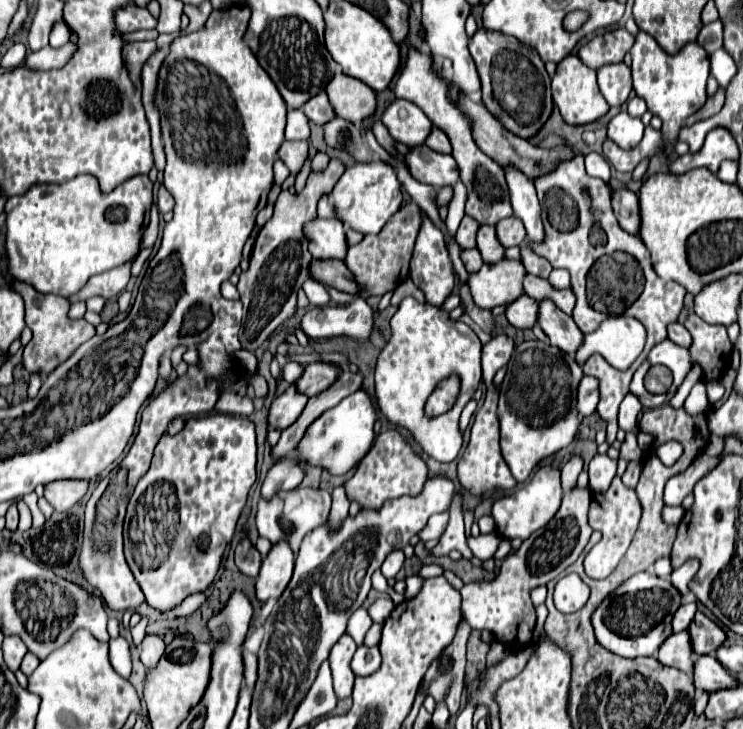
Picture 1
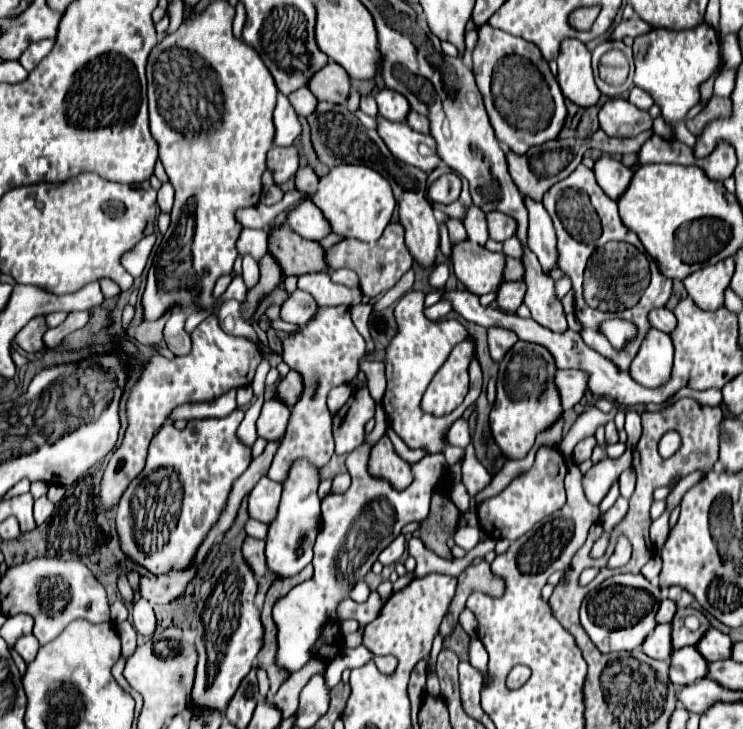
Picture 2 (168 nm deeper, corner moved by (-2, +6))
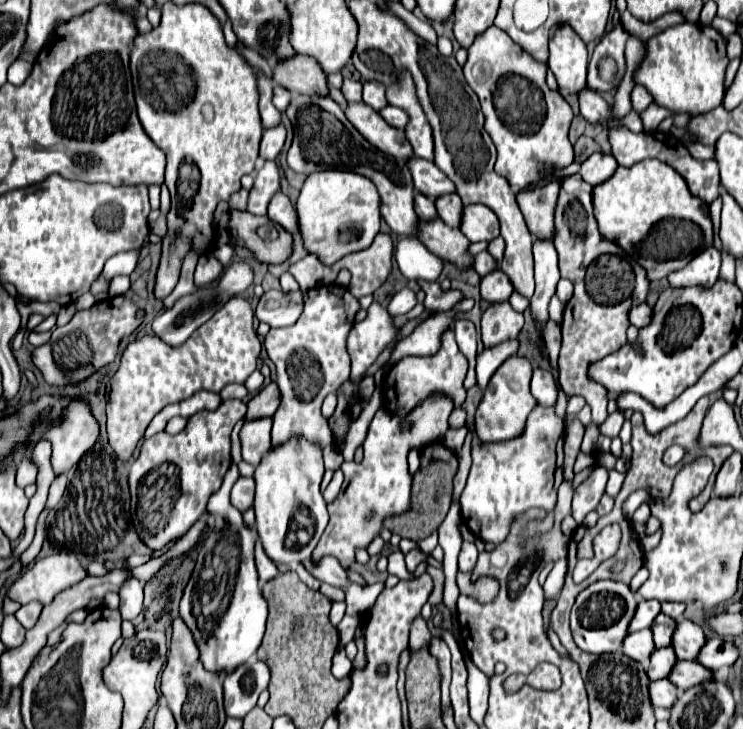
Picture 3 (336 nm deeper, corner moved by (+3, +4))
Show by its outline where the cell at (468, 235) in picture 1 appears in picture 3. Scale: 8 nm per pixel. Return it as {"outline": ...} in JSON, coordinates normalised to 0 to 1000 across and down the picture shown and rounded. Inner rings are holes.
{"outline":[[[556,215],[548,226],[556,237],[556,248],[559,248],[563,263],[580,273],[588,273],[591,267],[599,267],[599,265],[612,265],[612,257],[604,248],[604,243],[599,243],[583,224]],[[588,251],[591,251],[591,257],[588,257]]]}

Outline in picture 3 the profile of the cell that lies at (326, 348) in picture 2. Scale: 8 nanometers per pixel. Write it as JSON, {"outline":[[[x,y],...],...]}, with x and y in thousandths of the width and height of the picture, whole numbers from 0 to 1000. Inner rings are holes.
{"outline":[[[432,391],[432,394],[416,396],[410,402],[410,424],[397,446],[384,449],[384,451],[365,451],[357,460],[357,479],[362,484],[362,492],[370,501],[373,528],[378,534],[378,556],[367,569],[367,591],[365,591],[365,599],[367,599],[365,613],[367,616],[373,610],[381,610],[384,605],[389,605],[389,599],[410,599],[413,605],[427,605],[427,610],[432,610],[432,613],[440,613],[443,608],[448,608],[443,575],[437,575],[432,569],[432,553],[443,539],[454,536],[462,523],[470,520],[472,490],[467,481],[467,460],[478,443],[475,435],[480,429],[480,424],[483,424],[483,416],[470,402],[470,396],[454,394],[454,391]]]}

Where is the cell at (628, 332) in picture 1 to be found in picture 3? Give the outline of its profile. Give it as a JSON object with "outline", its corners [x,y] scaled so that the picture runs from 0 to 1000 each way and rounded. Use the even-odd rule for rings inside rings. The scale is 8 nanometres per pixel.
{"outline":[[[650,344],[650,347],[645,347],[642,353],[639,353],[639,361],[637,361],[637,369],[647,377],[647,380],[653,380],[655,374],[661,374],[664,369],[669,369],[672,364],[669,364],[669,358],[664,358],[664,353],[658,353],[658,347],[655,344]]]}

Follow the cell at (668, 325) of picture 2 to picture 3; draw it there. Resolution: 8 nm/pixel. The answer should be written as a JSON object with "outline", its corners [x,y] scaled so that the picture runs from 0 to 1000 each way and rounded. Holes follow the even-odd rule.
{"outline":[[[863,416],[863,418],[852,421],[849,429],[847,429],[849,446],[855,446],[855,449],[860,449],[860,451],[865,451],[868,446],[873,446],[876,438],[879,438],[879,424],[876,424],[871,416]]]}

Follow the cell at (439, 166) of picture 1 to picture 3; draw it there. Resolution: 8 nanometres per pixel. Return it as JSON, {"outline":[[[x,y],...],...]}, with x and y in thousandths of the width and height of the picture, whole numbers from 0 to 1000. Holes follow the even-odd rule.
{"outline":[[[470,141],[467,150],[464,150],[464,158],[502,202],[513,204],[515,210],[524,210],[526,215],[542,218],[542,221],[556,215],[556,204],[553,204],[553,199],[545,188],[545,180],[529,177],[497,144]]]}

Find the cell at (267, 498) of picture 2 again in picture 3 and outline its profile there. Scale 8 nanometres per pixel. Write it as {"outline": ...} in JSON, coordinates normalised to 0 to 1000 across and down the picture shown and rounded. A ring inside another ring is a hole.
{"outline":[[[322,654],[311,674],[311,693],[324,704],[341,695],[341,654]]]}

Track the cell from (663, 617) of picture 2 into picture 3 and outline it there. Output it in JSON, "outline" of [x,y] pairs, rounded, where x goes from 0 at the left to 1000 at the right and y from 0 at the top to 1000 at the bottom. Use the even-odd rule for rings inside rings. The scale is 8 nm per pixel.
{"outline":[[[871,822],[860,824],[860,833],[857,833],[857,841],[847,857],[847,866],[852,868],[852,866],[863,866],[863,863],[876,860],[882,846],[890,841],[887,830],[890,830],[887,824],[871,824]]]}

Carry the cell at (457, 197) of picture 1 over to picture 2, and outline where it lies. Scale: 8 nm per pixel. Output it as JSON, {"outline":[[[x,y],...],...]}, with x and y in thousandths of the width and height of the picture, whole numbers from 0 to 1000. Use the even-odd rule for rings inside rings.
{"outline":[[[602,361],[590,364],[588,370],[580,370],[577,377],[577,388],[583,396],[595,396],[606,376],[606,365]]]}

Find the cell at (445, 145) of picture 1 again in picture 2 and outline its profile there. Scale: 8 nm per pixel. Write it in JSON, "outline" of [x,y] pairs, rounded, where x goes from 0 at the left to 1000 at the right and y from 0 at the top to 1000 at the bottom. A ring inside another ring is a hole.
{"outline":[[[555,150],[552,158],[546,160],[546,171],[555,174],[557,180],[563,180],[563,182],[579,182],[579,169],[576,169],[576,163],[573,163],[571,158],[560,155],[557,150]]]}

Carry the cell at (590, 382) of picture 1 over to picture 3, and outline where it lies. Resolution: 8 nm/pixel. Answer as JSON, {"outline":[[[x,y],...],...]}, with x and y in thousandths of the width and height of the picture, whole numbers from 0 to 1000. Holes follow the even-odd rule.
{"outline":[[[720,506],[715,520],[715,539],[725,550],[725,556],[744,558],[752,542],[752,523],[739,506]]]}

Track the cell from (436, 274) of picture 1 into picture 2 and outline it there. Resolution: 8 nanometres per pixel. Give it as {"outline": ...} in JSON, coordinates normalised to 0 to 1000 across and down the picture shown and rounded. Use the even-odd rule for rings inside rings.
{"outline":[[[428,141],[425,152],[412,160],[415,171],[417,171],[417,191],[420,191],[420,202],[425,207],[425,215],[431,224],[450,229],[452,226],[452,215],[458,224],[474,224],[474,226],[493,226],[503,235],[509,235],[511,240],[517,240],[530,262],[533,278],[536,278],[536,300],[538,309],[544,311],[544,328],[546,328],[546,339],[552,342],[555,353],[568,364],[568,366],[579,366],[584,364],[587,355],[587,344],[592,336],[592,325],[590,325],[590,303],[581,292],[581,281],[573,270],[573,237],[563,235],[563,229],[555,229],[549,224],[541,224],[538,218],[533,218],[522,202],[514,196],[511,185],[503,177],[493,177],[476,155],[471,155],[466,150],[466,144],[455,144],[455,141]]]}

